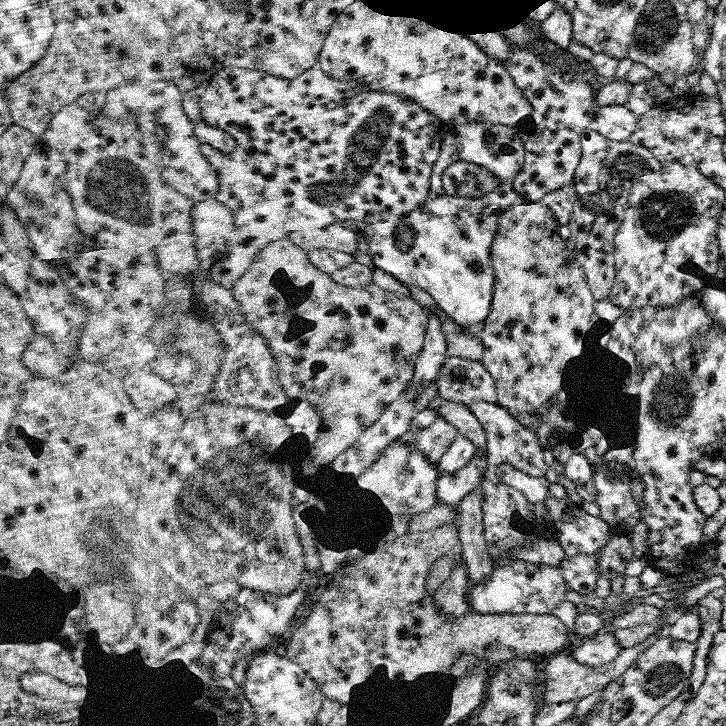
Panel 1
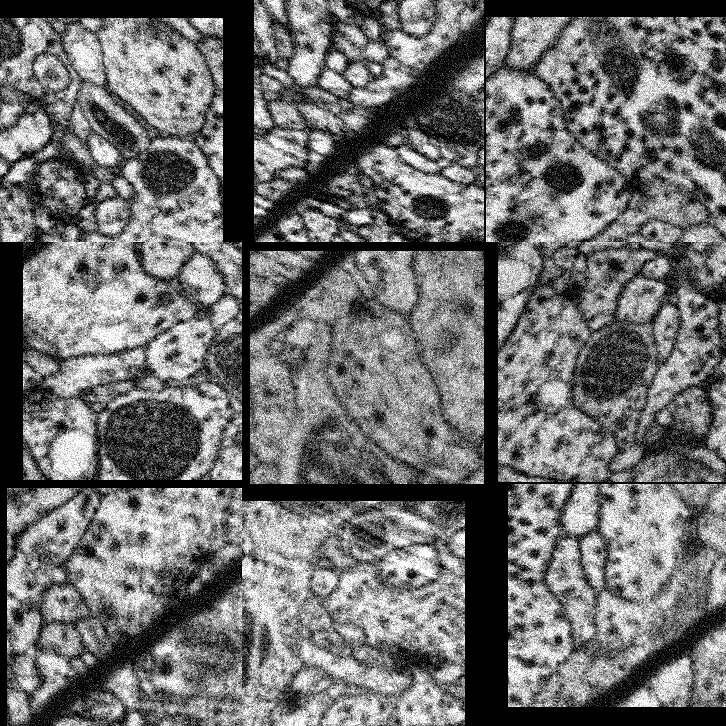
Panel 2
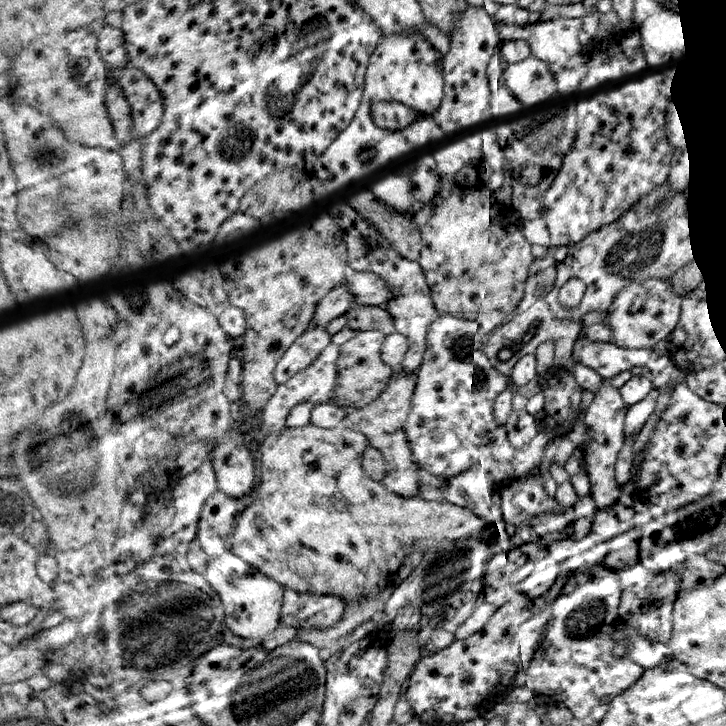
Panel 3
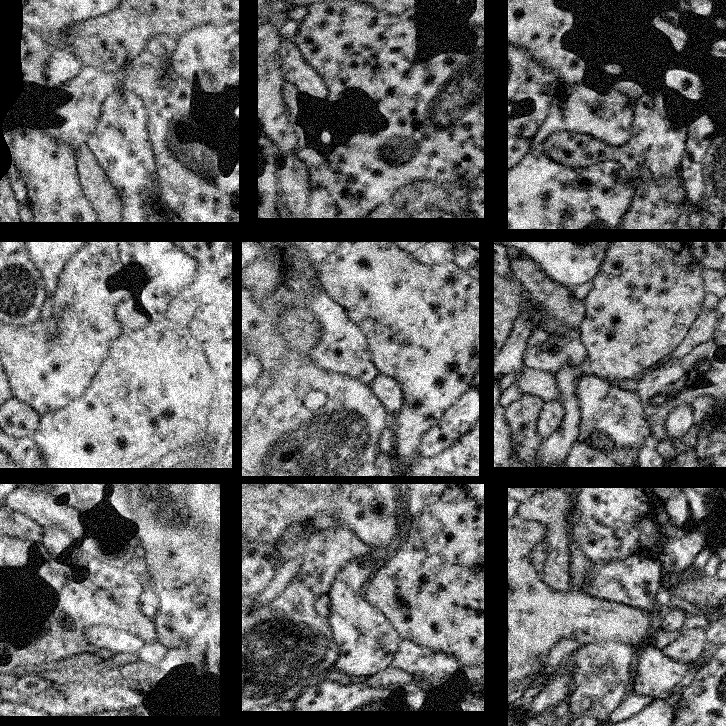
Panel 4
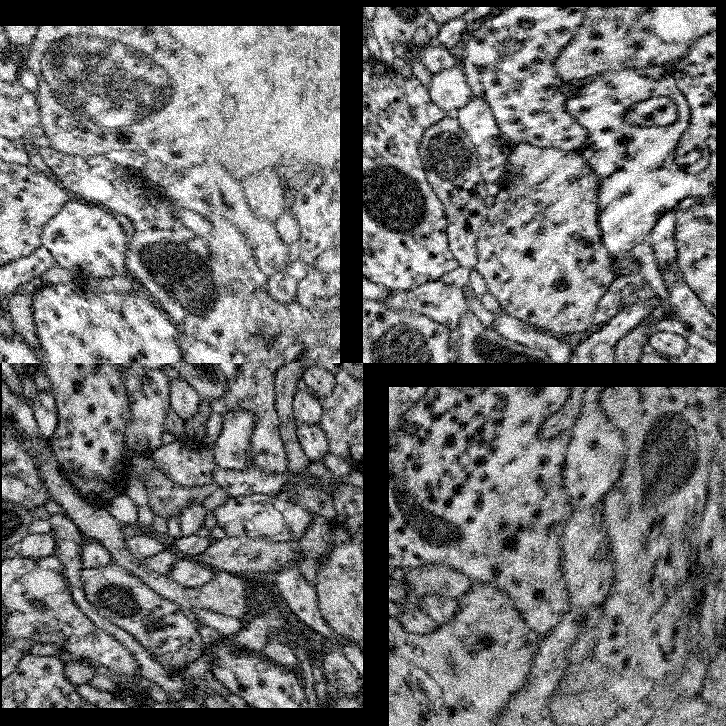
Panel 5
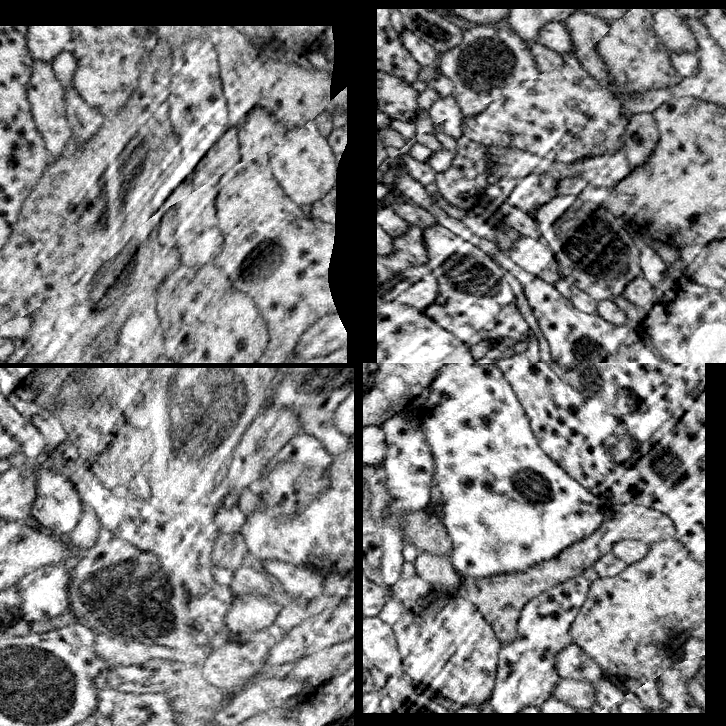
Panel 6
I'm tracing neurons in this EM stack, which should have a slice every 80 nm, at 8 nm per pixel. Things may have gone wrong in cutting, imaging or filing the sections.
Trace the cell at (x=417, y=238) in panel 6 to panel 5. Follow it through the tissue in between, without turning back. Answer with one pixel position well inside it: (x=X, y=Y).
(x=30, y=586)

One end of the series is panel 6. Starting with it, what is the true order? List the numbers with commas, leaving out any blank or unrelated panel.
6, 2, 3, 4, 1, 5

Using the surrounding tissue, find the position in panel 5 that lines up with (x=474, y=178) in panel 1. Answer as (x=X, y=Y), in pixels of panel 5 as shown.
(x=637, y=113)

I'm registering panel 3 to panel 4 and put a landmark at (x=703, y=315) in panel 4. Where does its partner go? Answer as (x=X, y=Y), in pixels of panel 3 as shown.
(x=535, y=273)

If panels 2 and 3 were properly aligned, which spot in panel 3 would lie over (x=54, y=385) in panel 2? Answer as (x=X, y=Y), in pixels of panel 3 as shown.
(x=363, y=624)

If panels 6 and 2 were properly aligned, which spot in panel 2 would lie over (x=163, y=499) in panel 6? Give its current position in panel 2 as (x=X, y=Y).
(x=257, y=541)

